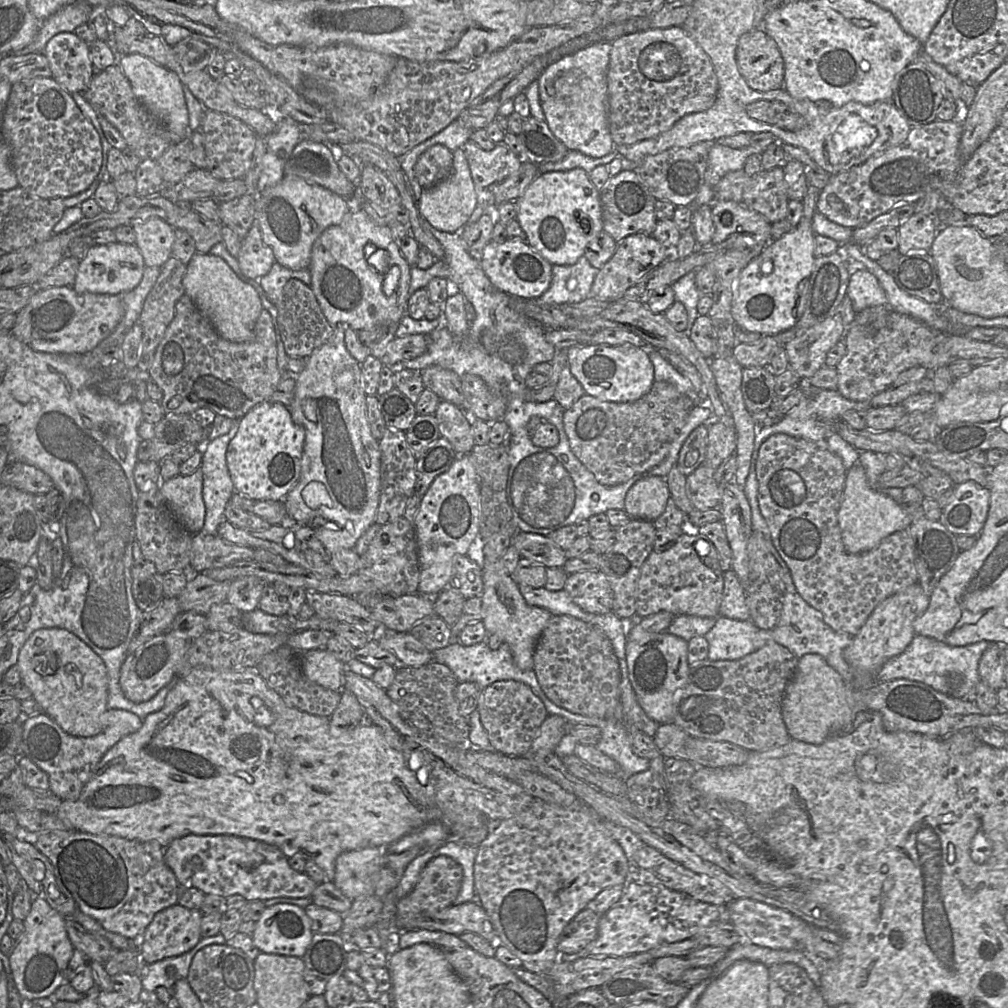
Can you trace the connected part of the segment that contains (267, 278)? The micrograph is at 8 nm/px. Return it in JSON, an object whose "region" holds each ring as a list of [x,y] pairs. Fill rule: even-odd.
{"region":[[[277,262],[272,265],[266,275],[259,278],[258,281],[255,281],[259,282],[266,297],[277,307],[283,288],[290,279],[298,279],[308,286],[311,283],[311,275],[308,269],[293,271]]]}

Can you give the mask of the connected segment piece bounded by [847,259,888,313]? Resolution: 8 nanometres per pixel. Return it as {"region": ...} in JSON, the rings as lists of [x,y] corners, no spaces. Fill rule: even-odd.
{"region":[[[849,259],[849,264],[851,272],[847,296],[851,299],[855,313],[870,306],[888,304],[886,292],[874,274],[856,260]]]}

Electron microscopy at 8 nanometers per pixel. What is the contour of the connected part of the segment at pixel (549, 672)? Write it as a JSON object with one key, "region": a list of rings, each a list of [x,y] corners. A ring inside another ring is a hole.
{"region":[[[552,615],[538,639],[533,660],[532,670],[539,685],[554,704],[576,714],[616,719],[626,726],[631,749],[636,755],[648,760],[659,755],[654,739],[639,731],[624,714],[619,688],[619,661],[611,641],[599,626],[571,616]]]}

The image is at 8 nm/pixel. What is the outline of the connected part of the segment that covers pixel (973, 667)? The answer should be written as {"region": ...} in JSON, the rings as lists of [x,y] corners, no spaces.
{"region":[[[916,635],[909,646],[899,655],[889,659],[879,670],[879,682],[894,679],[909,679],[922,682],[934,690],[953,698],[972,698],[980,676],[978,665],[990,641],[980,641],[965,646],[950,646],[930,637]]]}

